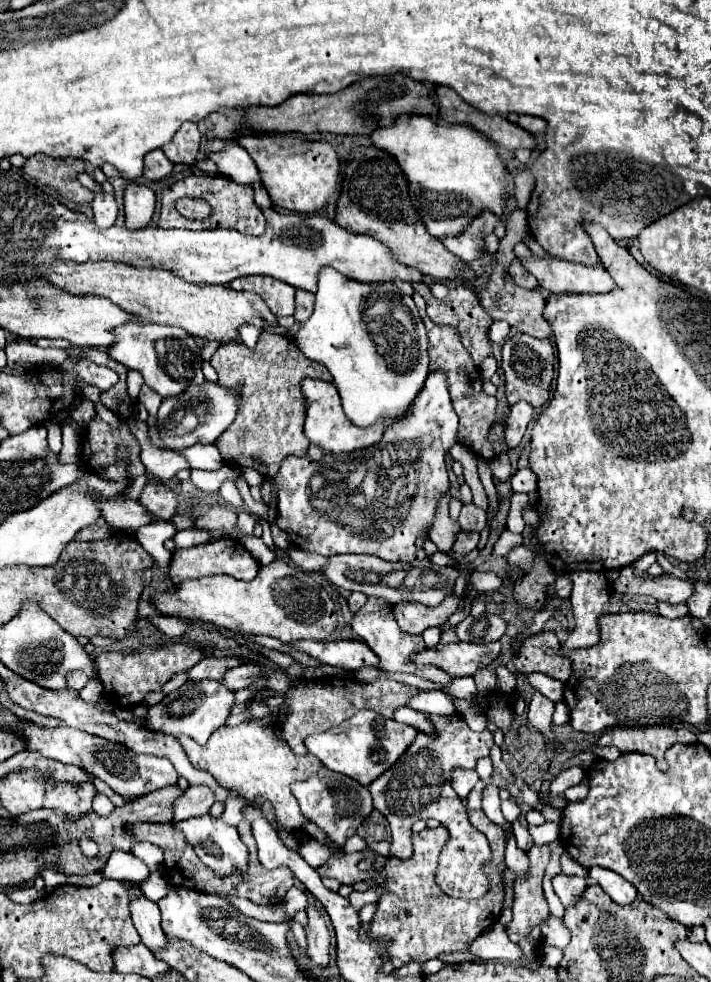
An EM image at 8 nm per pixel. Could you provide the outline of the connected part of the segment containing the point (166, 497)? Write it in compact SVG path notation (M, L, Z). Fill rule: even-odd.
M146 483L142 493L140 493L140 503L156 517L156 519L164 519L170 521L178 507L180 507L180 497L176 493L174 487L164 485L164 483Z

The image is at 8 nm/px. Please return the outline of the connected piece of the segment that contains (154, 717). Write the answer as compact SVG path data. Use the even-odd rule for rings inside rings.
M188 681L174 693L170 693L162 703L150 707L148 719L140 725L152 729L152 731L162 731L168 735L188 735L196 743L204 745L208 737L226 723L230 709L234 707L236 695L230 689L224 689L220 681Z

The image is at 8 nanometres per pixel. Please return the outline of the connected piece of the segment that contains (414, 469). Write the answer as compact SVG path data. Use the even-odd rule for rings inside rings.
M434 371L424 383L424 391L412 401L408 417L396 421L384 431L376 447L358 449L352 453L326 453L320 461L308 457L286 457L280 473L274 477L278 487L278 513L276 525L288 533L294 547L314 551L330 557L338 553L366 553L384 561L414 561L416 535L430 527L436 513L436 503L450 489L446 471L446 451L456 443L458 417L446 389L446 375Z

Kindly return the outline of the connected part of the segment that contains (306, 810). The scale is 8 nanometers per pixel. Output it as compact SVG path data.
M322 767L316 775L312 775L306 781L292 783L292 795L296 797L304 817L308 821L312 821L314 825L318 825L328 835L328 841L338 845L338 847L342 847L346 843L346 839L356 833L358 825L374 809L370 791L364 785L360 785L358 781L354 781L354 779L346 777L346 775L334 773L334 771L326 769L326 767Z

